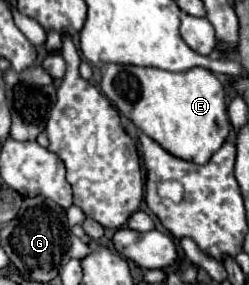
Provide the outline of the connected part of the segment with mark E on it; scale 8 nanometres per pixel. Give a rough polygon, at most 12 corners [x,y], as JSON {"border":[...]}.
{"border":[[109,64],[101,88],[161,148],[207,164],[231,132],[205,68]]}

